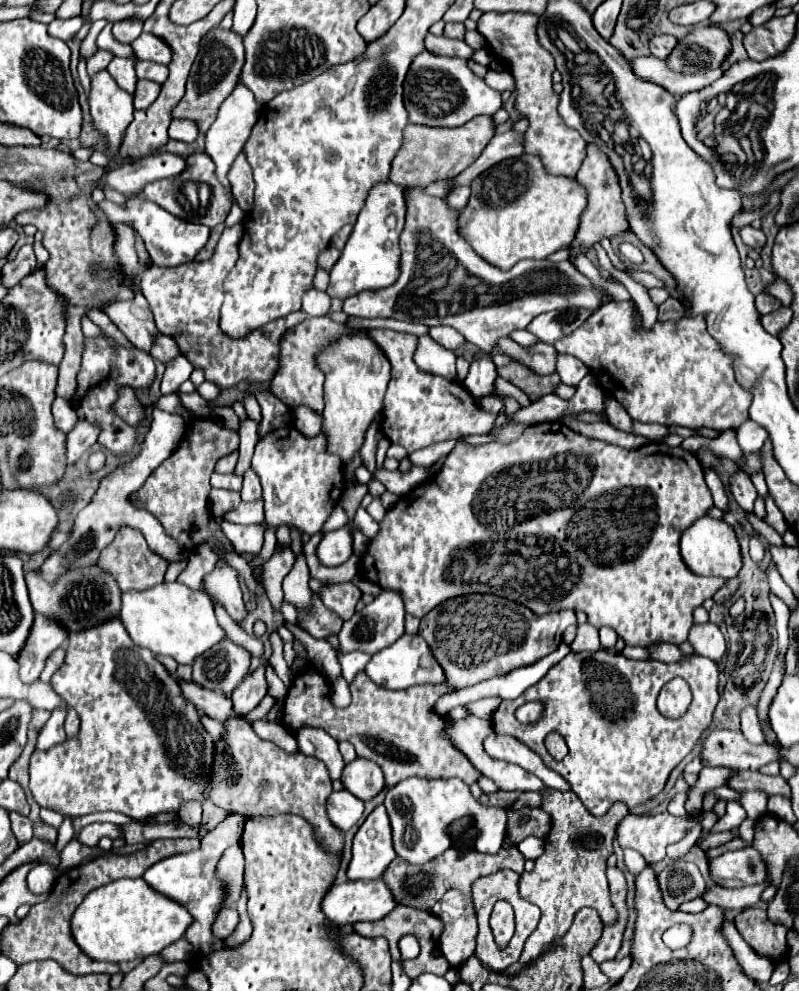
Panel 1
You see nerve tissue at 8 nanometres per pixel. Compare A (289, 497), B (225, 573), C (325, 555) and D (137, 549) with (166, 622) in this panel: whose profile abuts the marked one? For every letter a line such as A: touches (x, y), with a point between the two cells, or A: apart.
A: apart
B: touches (208, 595)
C: apart
D: touches (144, 589)

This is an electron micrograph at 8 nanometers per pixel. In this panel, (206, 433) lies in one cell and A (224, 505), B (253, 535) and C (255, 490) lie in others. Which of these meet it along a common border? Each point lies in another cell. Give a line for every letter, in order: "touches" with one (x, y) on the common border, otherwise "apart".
A: touches (209, 506)
B: touches (231, 541)
C: apart

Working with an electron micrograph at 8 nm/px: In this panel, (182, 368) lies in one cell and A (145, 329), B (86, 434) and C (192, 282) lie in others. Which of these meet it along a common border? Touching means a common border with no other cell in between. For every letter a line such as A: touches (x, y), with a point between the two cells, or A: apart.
A: apart
B: apart
C: touches (188, 360)

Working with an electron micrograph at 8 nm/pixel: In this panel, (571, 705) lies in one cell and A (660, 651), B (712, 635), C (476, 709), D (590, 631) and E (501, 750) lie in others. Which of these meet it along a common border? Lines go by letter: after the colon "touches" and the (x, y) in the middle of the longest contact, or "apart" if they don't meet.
A: touches (666, 662)
B: touches (707, 658)
C: touches (495, 710)
D: touches (586, 651)
E: touches (535, 754)

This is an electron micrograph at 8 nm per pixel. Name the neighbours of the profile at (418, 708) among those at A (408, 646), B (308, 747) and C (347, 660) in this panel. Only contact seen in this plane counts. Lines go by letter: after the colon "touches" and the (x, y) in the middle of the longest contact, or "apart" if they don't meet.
A: touches (400, 688)
B: touches (318, 727)
C: touches (355, 676)

